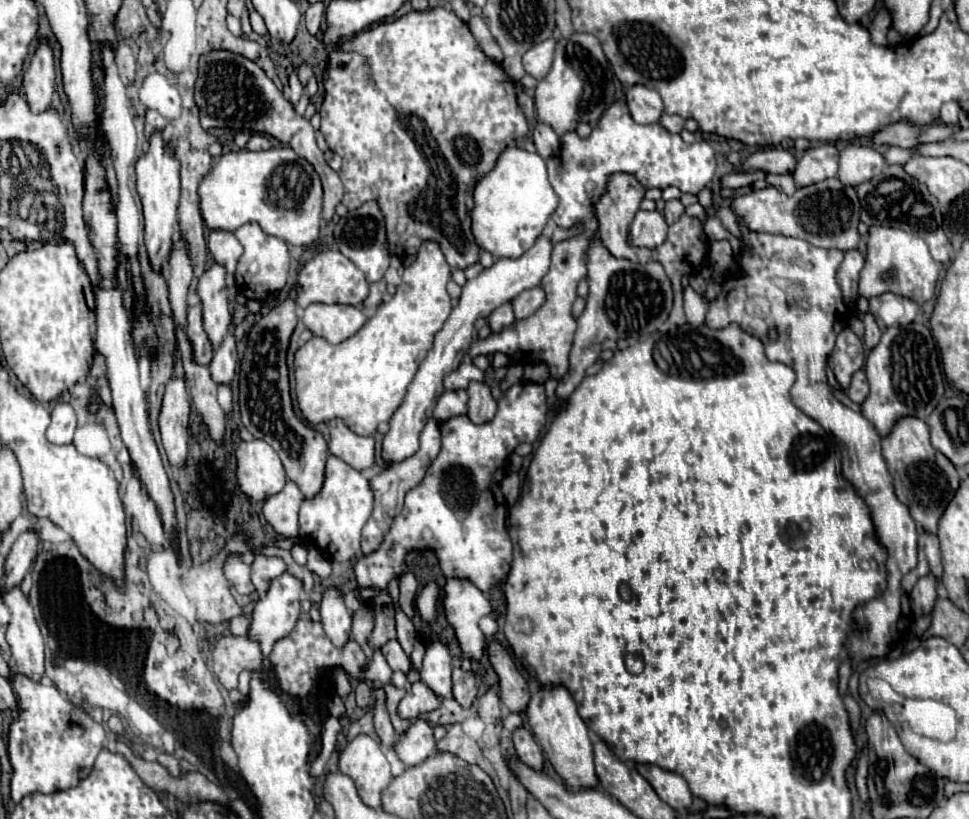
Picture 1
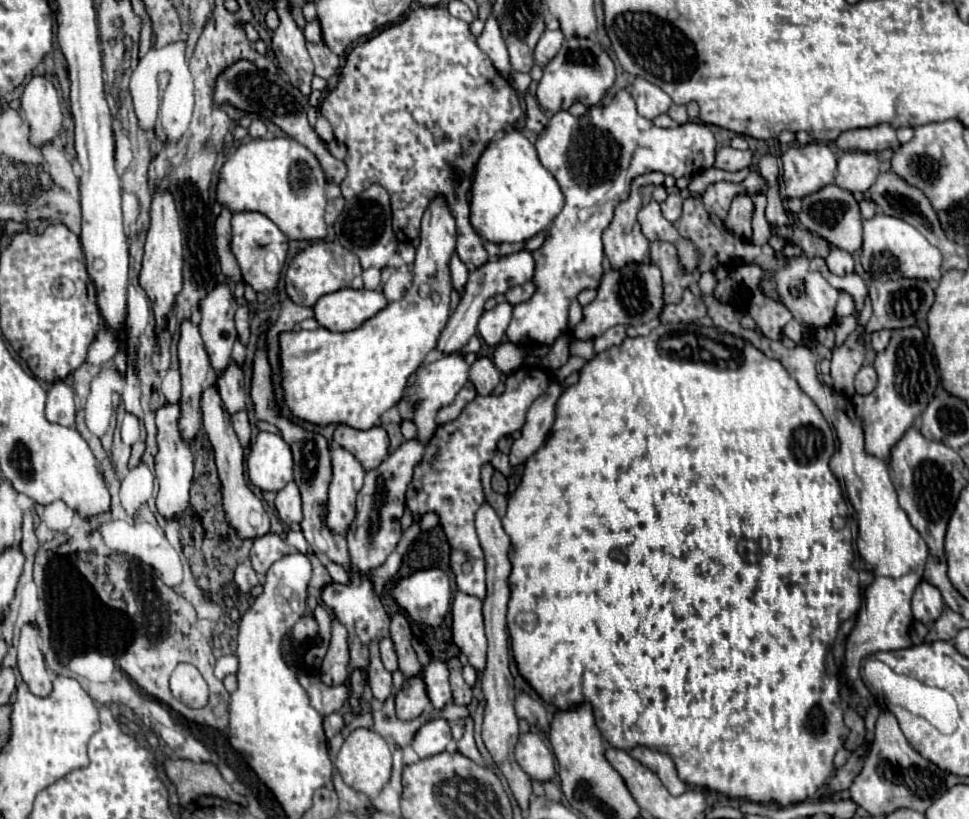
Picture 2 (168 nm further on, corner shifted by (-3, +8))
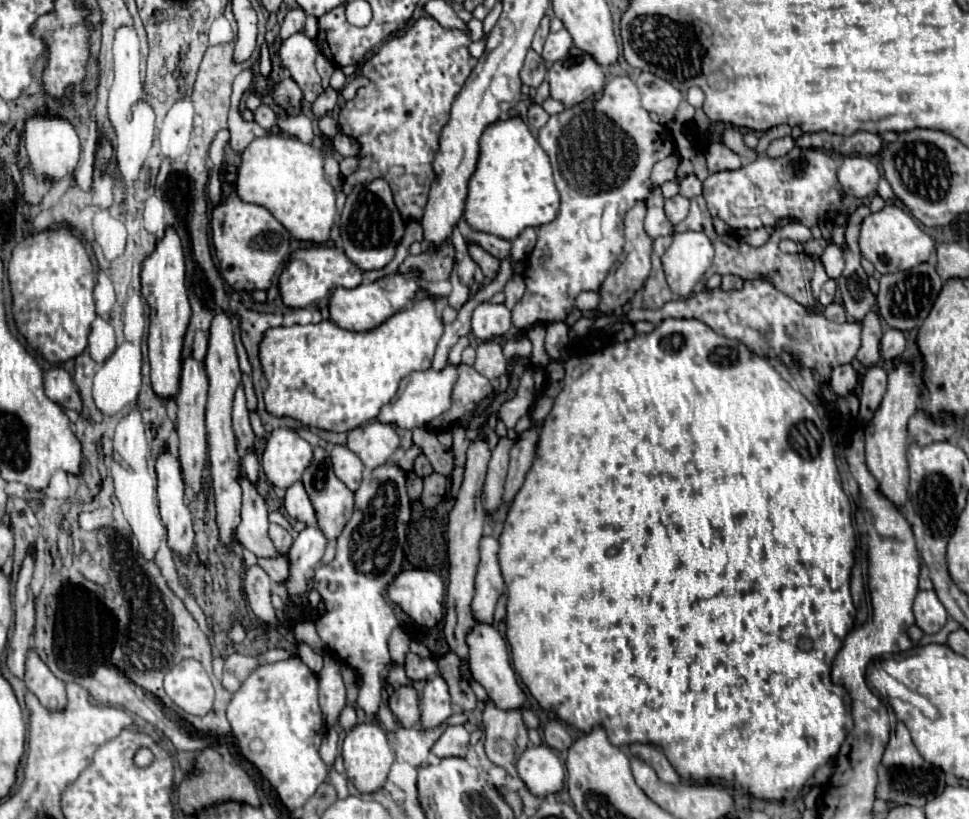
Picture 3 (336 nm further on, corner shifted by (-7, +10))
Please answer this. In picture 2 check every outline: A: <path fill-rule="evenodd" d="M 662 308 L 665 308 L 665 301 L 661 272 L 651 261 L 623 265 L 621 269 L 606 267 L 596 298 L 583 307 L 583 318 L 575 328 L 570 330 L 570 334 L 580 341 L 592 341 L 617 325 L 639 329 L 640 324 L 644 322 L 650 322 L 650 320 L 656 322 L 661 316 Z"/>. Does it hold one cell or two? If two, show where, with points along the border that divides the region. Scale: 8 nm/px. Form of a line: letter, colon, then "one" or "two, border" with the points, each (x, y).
A: one

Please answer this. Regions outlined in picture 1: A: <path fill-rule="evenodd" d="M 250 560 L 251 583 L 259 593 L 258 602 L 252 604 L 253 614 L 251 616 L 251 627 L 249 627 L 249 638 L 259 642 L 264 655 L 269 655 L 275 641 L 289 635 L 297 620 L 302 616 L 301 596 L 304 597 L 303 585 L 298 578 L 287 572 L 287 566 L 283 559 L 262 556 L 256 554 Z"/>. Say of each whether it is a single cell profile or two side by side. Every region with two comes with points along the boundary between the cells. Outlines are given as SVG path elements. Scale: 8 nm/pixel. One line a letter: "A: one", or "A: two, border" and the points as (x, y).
A: two, border (285, 571), (270, 582), (266, 593), (259, 599)

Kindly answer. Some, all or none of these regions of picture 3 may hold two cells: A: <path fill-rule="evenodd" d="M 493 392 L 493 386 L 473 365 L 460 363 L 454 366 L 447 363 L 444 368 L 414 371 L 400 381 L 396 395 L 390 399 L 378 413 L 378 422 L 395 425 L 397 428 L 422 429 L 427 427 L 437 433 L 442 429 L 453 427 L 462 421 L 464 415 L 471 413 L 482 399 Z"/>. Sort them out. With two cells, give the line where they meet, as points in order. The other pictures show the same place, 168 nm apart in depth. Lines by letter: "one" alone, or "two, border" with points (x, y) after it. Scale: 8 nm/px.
A: two, border (458, 367), (458, 376), (452, 390), (451, 405), (445, 412), (440, 413), (428, 427)

